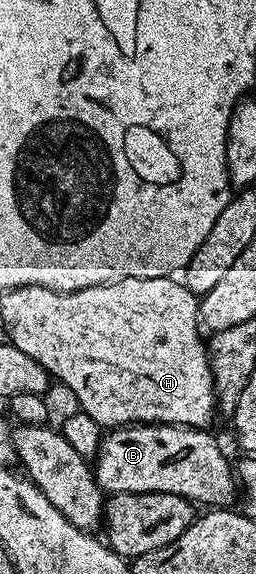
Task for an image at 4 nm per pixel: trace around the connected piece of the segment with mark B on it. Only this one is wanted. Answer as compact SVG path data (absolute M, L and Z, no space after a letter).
M133 423L109 428L94 458L96 481L108 495L169 493L182 495L197 506L231 506L238 497L238 478L233 462L224 458L210 434L208 429L192 429L189 425Z

